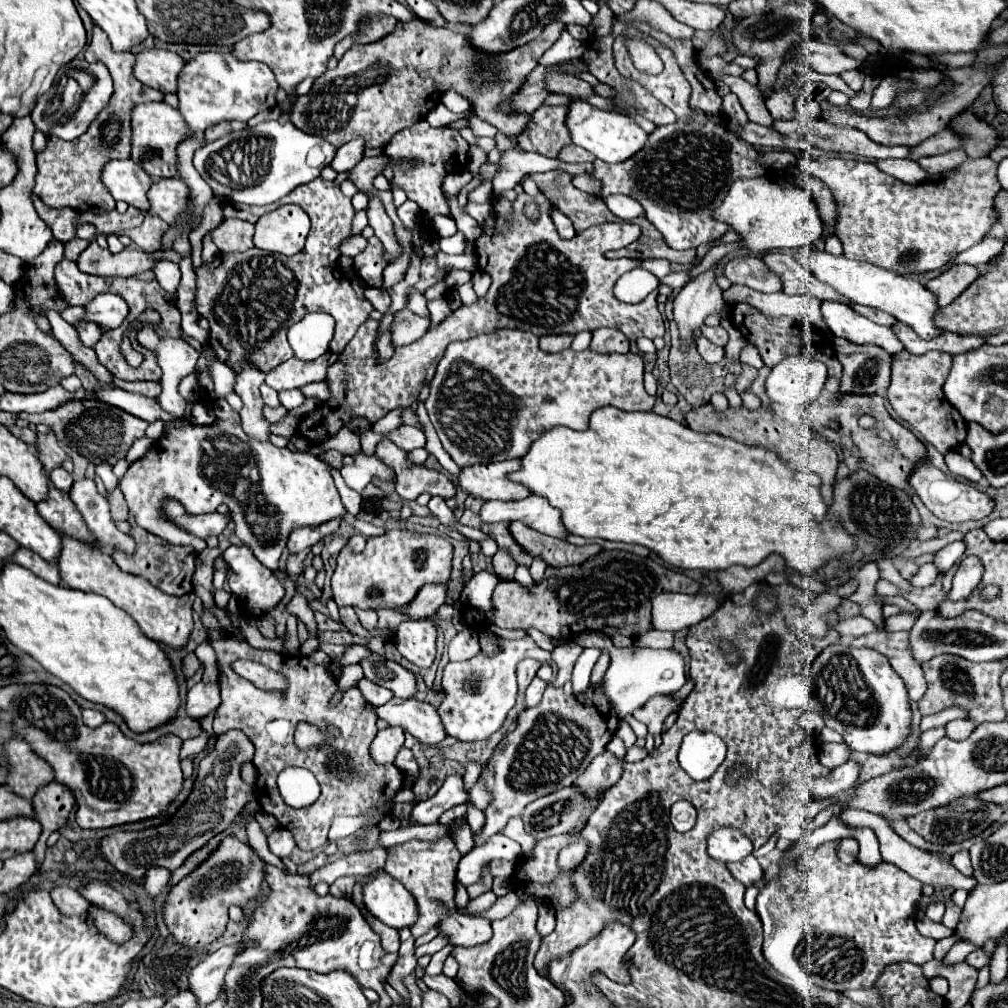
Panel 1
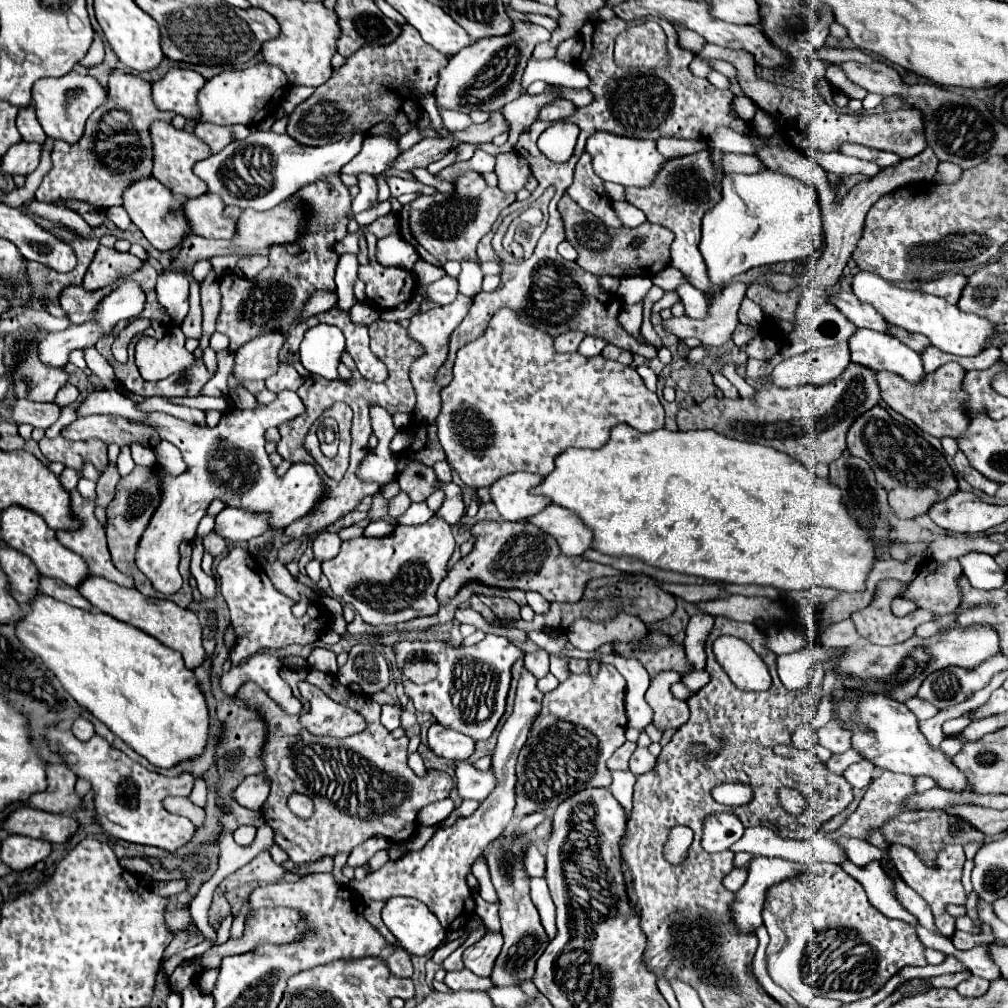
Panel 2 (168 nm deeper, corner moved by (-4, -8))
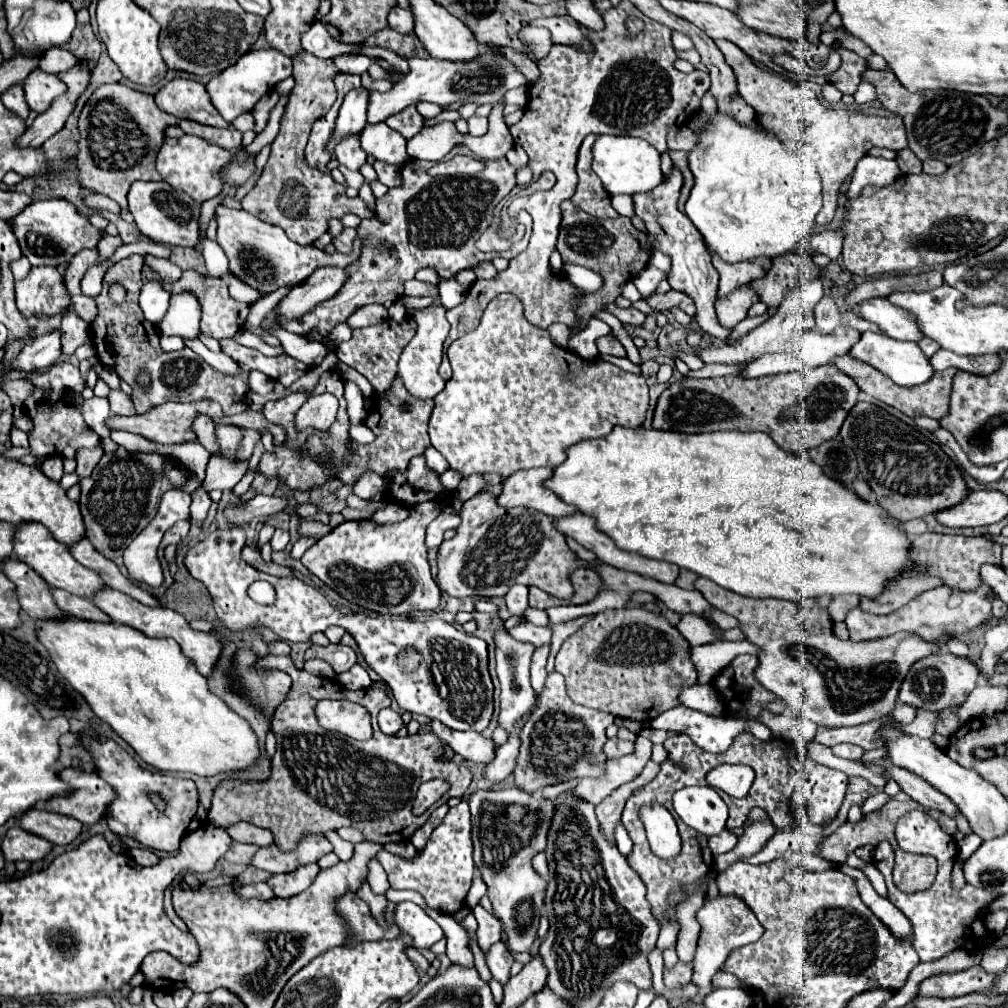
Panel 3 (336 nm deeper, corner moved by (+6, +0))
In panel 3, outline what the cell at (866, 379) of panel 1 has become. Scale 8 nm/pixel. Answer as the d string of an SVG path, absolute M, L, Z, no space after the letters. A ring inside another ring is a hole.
M834 364L804 368L798 372L742 380L736 376L722 378L682 378L670 384L656 406L652 426L656 430L674 432L712 432L712 430L740 430L764 432L782 450L802 454L832 440L858 402L860 388L838 370Z

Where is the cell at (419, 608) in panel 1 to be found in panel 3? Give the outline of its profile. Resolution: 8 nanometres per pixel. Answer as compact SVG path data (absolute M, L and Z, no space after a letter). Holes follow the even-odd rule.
M478 492L470 500L464 502L462 512L460 512L460 526L456 528L456 536L452 540L442 542L438 550L438 576L436 584L438 588L448 594L448 596L504 596L514 584L524 584L524 586L536 586L542 588L544 592L570 600L574 594L570 576L578 568L586 568L588 564L602 564L602 562L586 562L578 558L566 544L566 538L562 532L558 532L552 526L552 518L544 516L542 512L532 512L528 508L500 508L496 504L496 498L492 498L488 492Z

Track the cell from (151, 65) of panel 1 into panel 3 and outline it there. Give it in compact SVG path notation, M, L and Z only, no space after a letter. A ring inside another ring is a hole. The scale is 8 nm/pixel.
M174 78L164 88L160 88L156 94L156 104L178 118L194 120L200 124L210 126L230 126L218 112L212 108L212 102L208 100L208 92L204 84L190 80L190 78Z

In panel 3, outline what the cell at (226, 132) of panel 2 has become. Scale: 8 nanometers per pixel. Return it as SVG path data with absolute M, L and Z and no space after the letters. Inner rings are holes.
M180 120L178 122L180 128L186 132L186 134L194 134L194 136L200 136L204 138L206 142L212 142L220 148L236 148L240 146L242 142L242 132L238 132L236 128L214 128L214 126L204 126L204 124L196 124L192 120Z

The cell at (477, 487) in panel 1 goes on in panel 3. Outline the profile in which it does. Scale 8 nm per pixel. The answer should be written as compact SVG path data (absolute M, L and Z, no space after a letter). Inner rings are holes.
M530 468L518 470L502 480L502 492L498 504L502 508L530 508L546 516L566 516L578 512L576 508L564 504L552 490L544 488L542 482L552 476L550 468Z

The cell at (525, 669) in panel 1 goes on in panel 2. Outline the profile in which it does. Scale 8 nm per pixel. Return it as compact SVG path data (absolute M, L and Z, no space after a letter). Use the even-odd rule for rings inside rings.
M538 648L536 652L528 652L524 656L524 666L528 666L528 670L536 676L542 678L548 674L548 652Z

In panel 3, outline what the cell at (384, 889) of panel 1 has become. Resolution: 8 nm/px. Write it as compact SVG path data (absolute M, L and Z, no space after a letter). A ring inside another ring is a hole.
M398 902L394 908L394 924L400 928L402 934L412 938L412 944L420 950L430 948L438 942L444 932L442 928L414 902Z

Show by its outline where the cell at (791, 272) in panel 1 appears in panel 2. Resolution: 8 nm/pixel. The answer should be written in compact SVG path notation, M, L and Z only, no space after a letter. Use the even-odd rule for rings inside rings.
M836 292L830 296L830 300L838 310L844 312L844 316L854 322L858 328L870 328L876 332L890 332L890 324L884 320L884 316L874 310L874 306L860 302L852 292Z

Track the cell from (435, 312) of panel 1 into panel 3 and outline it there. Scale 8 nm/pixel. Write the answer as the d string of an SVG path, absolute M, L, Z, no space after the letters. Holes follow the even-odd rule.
M410 280L408 284L404 284L404 294L406 296L438 296L438 286L430 284L430 282L420 282L420 280Z

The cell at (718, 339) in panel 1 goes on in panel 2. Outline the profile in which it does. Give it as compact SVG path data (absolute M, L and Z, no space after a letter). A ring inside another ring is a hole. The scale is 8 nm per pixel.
M730 282L720 294L718 300L712 300L708 316L702 320L694 320L688 316L664 320L662 326L666 332L688 338L694 336L704 346L726 346L732 338L734 328L738 326L738 308L746 296L748 284Z

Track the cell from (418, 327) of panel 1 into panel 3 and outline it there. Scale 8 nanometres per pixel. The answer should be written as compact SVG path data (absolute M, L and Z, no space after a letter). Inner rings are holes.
M432 304L426 308L414 310L412 318L418 324L416 336L408 342L408 346L400 354L397 376L414 398L434 398L446 384L438 374L438 366L442 362L442 344L450 330L450 324L446 320L446 308L442 304Z

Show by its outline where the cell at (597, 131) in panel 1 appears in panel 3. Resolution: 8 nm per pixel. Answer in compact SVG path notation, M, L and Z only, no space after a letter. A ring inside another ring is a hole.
M596 136L592 146L592 170L612 194L636 194L656 188L664 180L660 170L660 152L642 138L628 136Z

